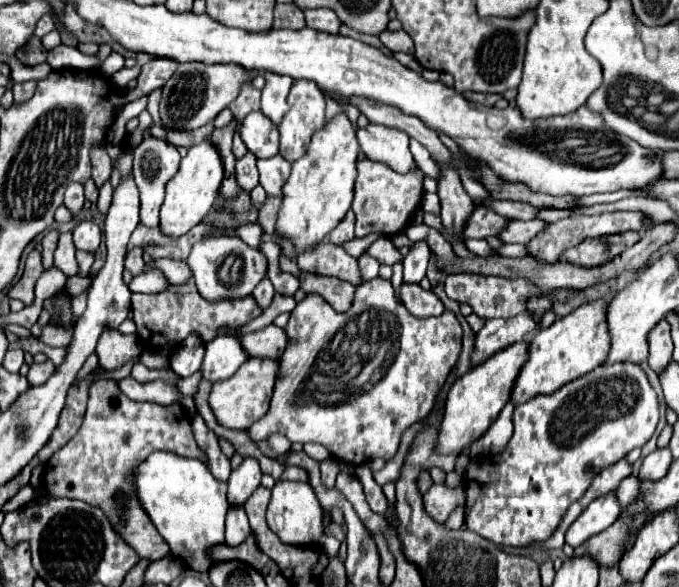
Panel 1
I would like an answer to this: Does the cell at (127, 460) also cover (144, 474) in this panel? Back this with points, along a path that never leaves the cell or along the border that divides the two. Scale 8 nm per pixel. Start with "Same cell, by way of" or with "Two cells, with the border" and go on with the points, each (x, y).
Two cells, with the border (149, 514), (145, 508), (142, 508), (141, 500), (138, 498), (134, 470), (146, 458), (149, 458), (158, 450), (178, 454)

